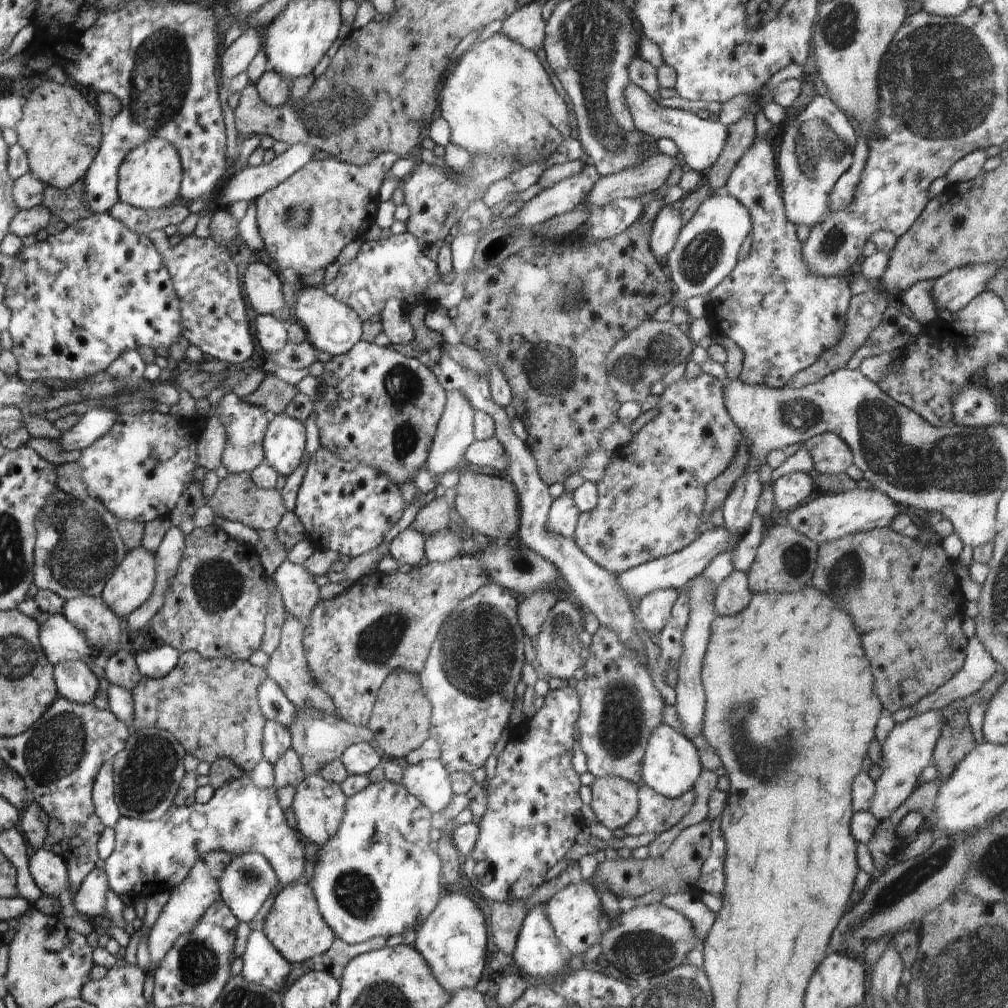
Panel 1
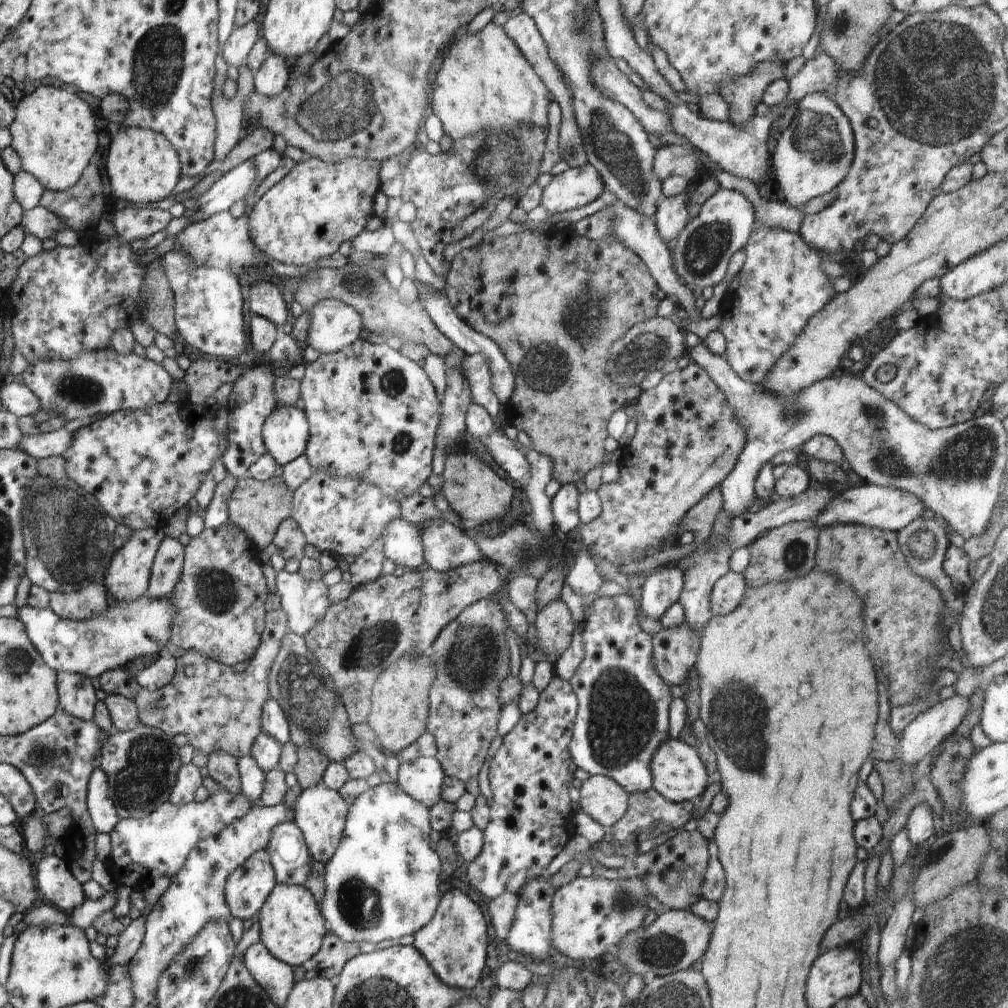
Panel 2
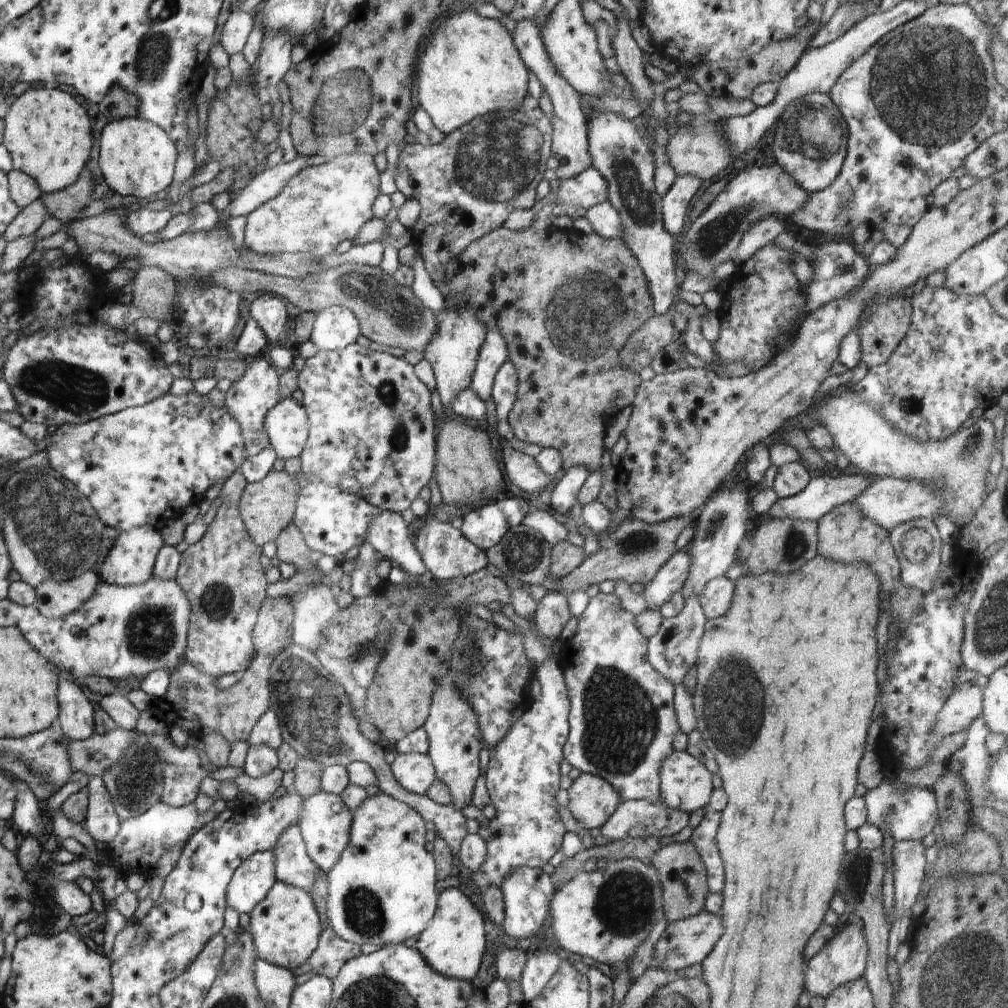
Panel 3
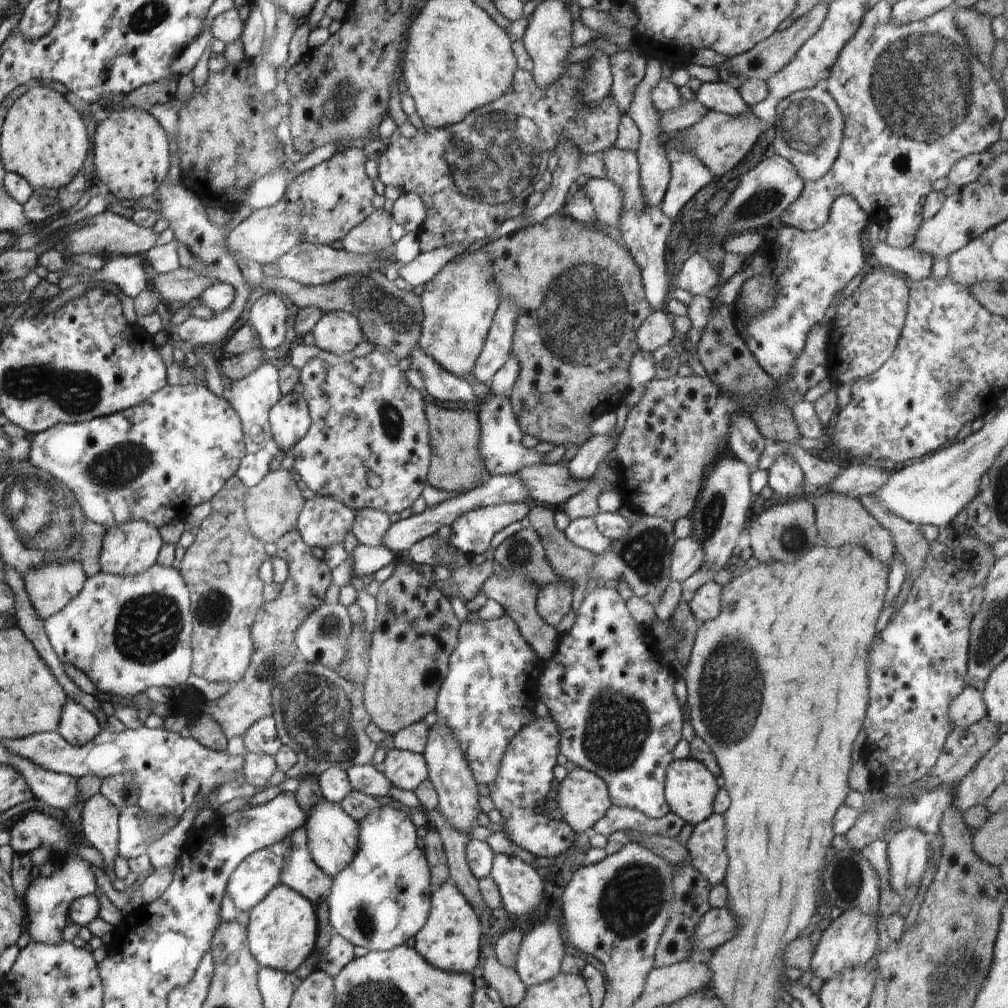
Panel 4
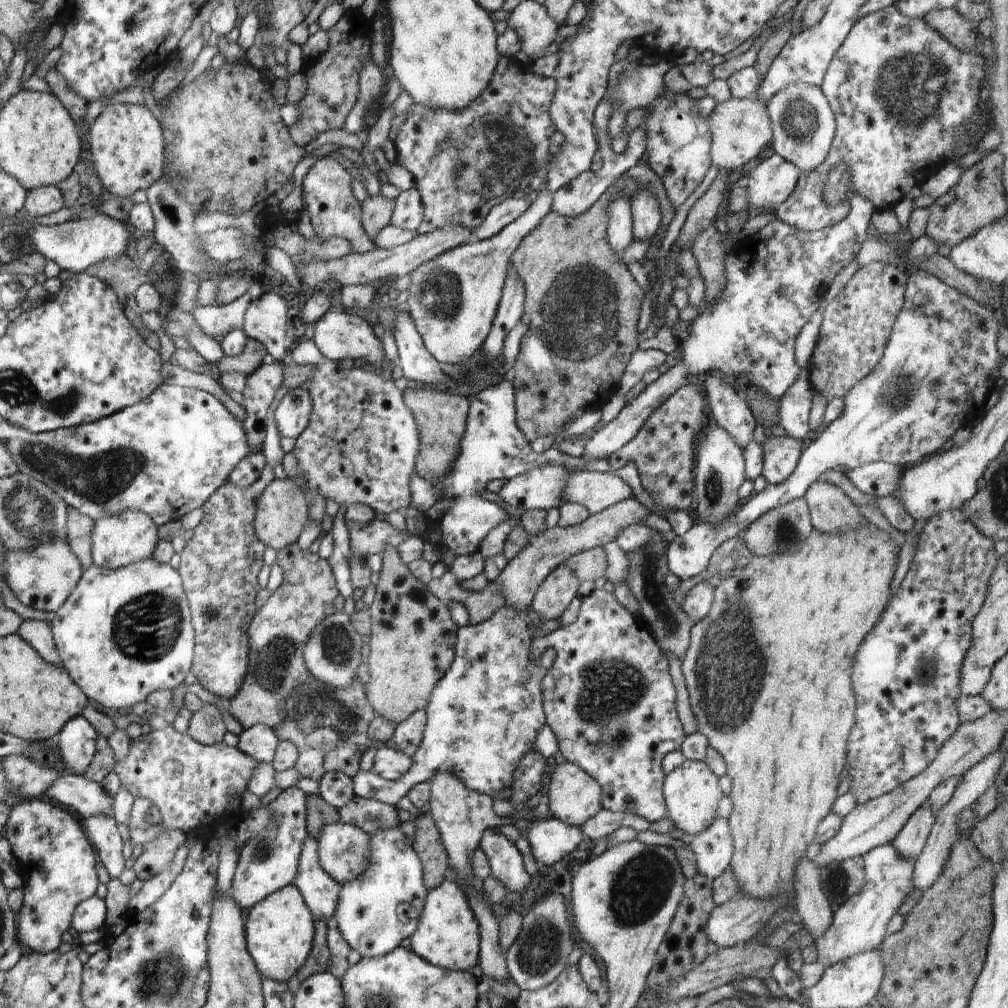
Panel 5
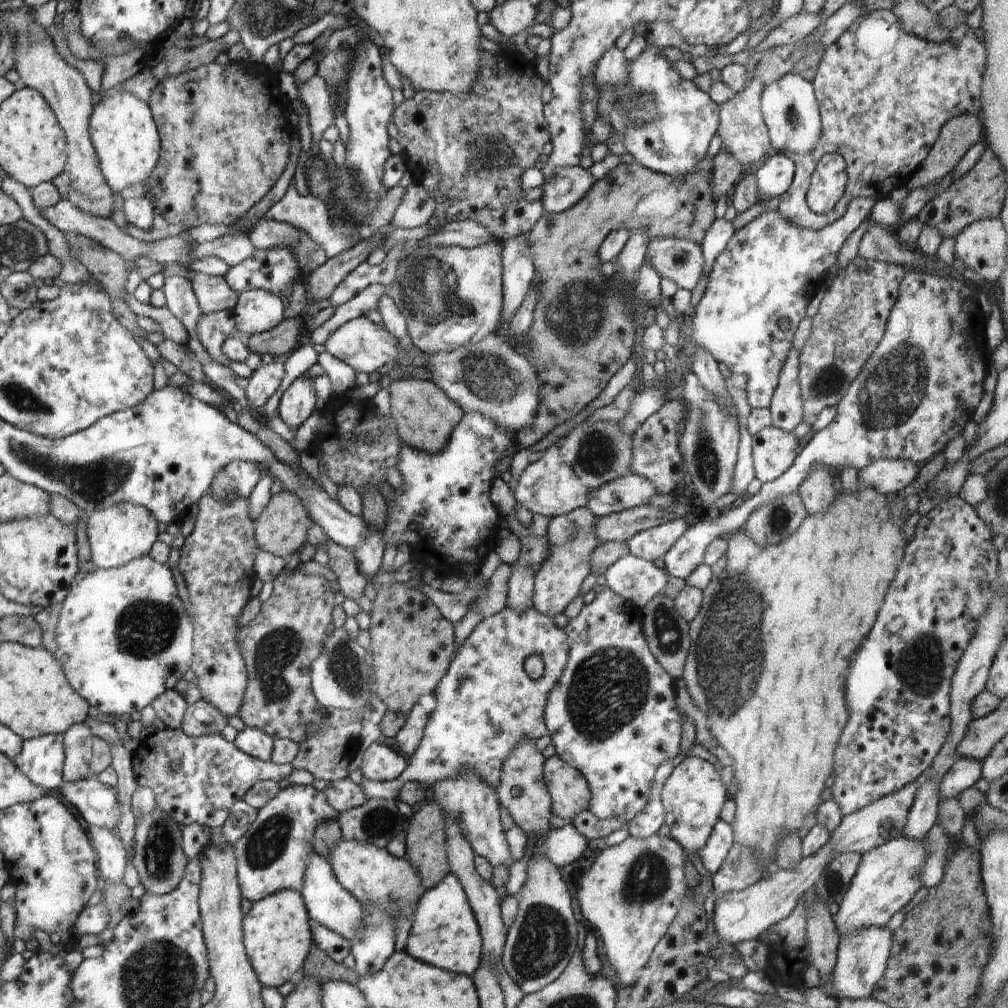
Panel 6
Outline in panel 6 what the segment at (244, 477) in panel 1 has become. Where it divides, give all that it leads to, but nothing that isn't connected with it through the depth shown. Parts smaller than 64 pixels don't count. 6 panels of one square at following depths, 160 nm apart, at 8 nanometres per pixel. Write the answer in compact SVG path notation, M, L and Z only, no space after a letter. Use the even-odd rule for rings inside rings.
M284 489L278 494L271 495L269 505L266 506L262 514L254 521L255 541L260 551L266 551L287 560L292 554L300 552L306 544L307 532L313 523L298 495Z

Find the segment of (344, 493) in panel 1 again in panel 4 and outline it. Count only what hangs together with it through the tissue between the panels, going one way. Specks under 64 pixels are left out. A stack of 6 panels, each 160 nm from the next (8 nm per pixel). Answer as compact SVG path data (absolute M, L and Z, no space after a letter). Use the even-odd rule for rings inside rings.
M316 494L314 498L304 501L295 528L301 534L302 540L310 548L319 546L325 549L333 542L343 542L345 536L351 531L355 512L353 509L344 505L343 502Z

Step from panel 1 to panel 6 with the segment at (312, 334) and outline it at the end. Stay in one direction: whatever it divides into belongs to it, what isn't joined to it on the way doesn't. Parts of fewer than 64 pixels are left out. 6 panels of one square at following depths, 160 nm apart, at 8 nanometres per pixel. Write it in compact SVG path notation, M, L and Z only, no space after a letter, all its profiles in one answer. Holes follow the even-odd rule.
M364 315L341 325L324 345L326 351L336 356L338 360L346 362L348 366L352 366L362 379L376 372L378 368L382 368L384 364L396 362L401 347L404 348L404 345L400 344L399 340L383 324L376 324Z

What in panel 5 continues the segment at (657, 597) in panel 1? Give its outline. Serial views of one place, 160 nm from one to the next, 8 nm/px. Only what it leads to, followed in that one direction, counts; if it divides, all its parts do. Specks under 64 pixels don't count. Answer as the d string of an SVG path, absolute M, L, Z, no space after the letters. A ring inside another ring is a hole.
M926 270L909 271L905 299L894 321L882 358L868 376L861 378L850 392L846 393L843 398L842 414L825 426L818 439L804 447L794 472L784 482L777 485L767 484L765 489L740 503L734 514L719 523L702 522L692 525L692 528L684 534L670 536L666 551L669 571L680 581L705 574L711 556L725 540L736 539L740 530L746 530L759 516L770 509L802 498L810 485L820 480L826 471L839 469L848 475L849 471L876 461L905 468L943 450L946 441L964 425L956 416L968 416L968 408L970 408L968 422L973 425L980 422L987 411L988 393L996 388L996 379L1000 377L998 370L1002 358L996 347L1001 317L990 311L992 307L978 304L974 299L948 286Z

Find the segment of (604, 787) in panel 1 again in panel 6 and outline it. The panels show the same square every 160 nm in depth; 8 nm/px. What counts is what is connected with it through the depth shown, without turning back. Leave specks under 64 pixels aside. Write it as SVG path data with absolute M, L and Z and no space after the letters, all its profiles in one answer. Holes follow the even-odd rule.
M554 753L543 764L543 779L551 796L553 814L569 822L575 814L587 808L591 796L586 779L577 768L564 762L557 753Z

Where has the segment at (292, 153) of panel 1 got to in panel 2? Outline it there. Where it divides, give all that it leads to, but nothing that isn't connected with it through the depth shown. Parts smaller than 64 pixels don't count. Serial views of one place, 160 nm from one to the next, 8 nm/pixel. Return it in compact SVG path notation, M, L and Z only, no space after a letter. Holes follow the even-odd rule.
M252 156L252 158L229 170L214 184L210 185L208 190L196 200L196 208L187 210L184 216L192 218L192 223L195 223L209 219L219 211L228 211L234 202L244 200L246 194L248 194L248 190L252 188L254 180L256 180L256 167L255 156Z

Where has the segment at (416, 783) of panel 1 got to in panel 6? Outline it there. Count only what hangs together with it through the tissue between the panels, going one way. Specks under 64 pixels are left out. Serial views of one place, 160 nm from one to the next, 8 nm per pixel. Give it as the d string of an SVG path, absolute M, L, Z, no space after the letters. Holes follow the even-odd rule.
M376 741L366 749L359 769L369 781L388 782L397 779L408 765L404 755Z

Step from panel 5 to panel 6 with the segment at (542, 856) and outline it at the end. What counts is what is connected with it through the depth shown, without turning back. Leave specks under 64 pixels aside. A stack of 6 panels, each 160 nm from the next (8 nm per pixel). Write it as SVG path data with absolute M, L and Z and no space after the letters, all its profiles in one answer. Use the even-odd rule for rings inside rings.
M568 822L562 828L550 829L543 839L538 839L534 854L546 855L554 866L566 866L578 860L587 846L588 840Z

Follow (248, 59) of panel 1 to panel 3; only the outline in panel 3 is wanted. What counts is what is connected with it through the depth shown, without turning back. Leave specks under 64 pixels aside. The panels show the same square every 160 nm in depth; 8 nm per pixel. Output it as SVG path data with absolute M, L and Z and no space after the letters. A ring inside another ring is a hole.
M231 11L221 32L220 44L232 56L241 52L257 18L246 11Z

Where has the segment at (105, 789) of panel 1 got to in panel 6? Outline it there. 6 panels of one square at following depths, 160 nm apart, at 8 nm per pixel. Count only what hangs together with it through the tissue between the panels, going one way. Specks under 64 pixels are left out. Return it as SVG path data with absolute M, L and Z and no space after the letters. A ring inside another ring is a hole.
M90 827L90 838L98 855L98 872L106 884L124 883L125 866L128 860L121 838L109 828Z

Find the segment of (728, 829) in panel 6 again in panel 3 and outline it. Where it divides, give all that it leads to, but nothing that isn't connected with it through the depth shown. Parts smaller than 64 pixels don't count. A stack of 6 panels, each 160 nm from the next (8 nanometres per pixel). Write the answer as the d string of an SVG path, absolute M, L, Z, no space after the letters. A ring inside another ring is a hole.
M709 806L703 812L704 817L693 830L691 841L705 866L709 892L722 893L725 885L725 868L715 843L715 836L721 823L721 813L712 810Z

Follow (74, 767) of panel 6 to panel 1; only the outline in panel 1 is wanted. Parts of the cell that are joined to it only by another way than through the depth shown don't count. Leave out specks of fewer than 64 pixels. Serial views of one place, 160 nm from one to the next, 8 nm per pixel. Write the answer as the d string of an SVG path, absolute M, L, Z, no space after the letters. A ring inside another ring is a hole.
M84 661L54 665L58 694L73 703L92 703L98 693L98 680Z

